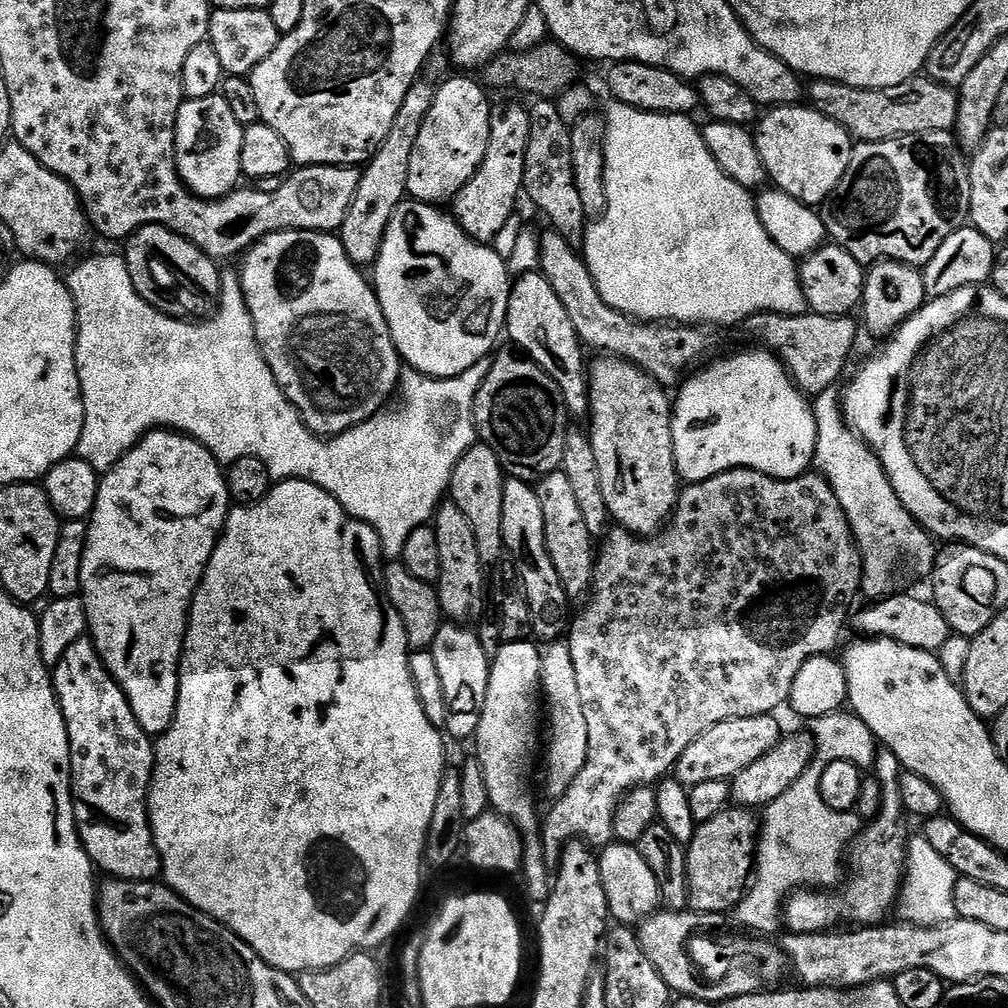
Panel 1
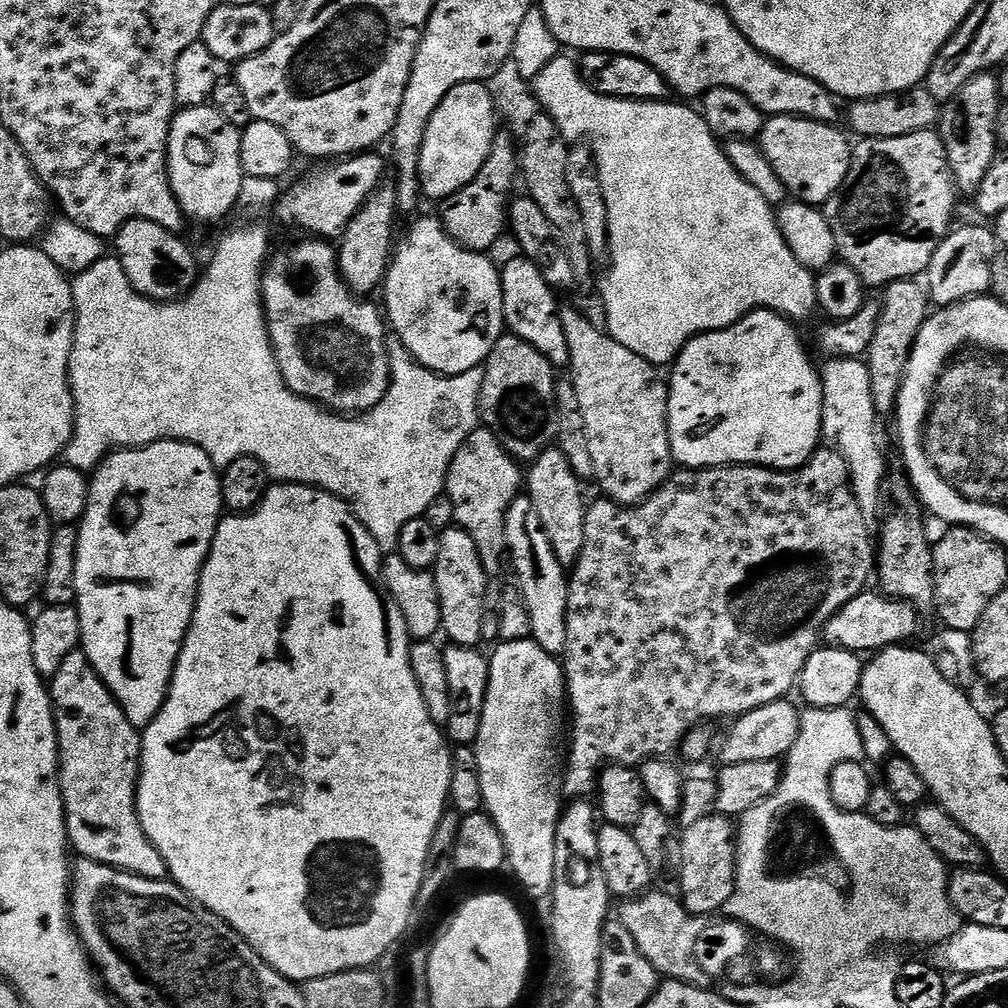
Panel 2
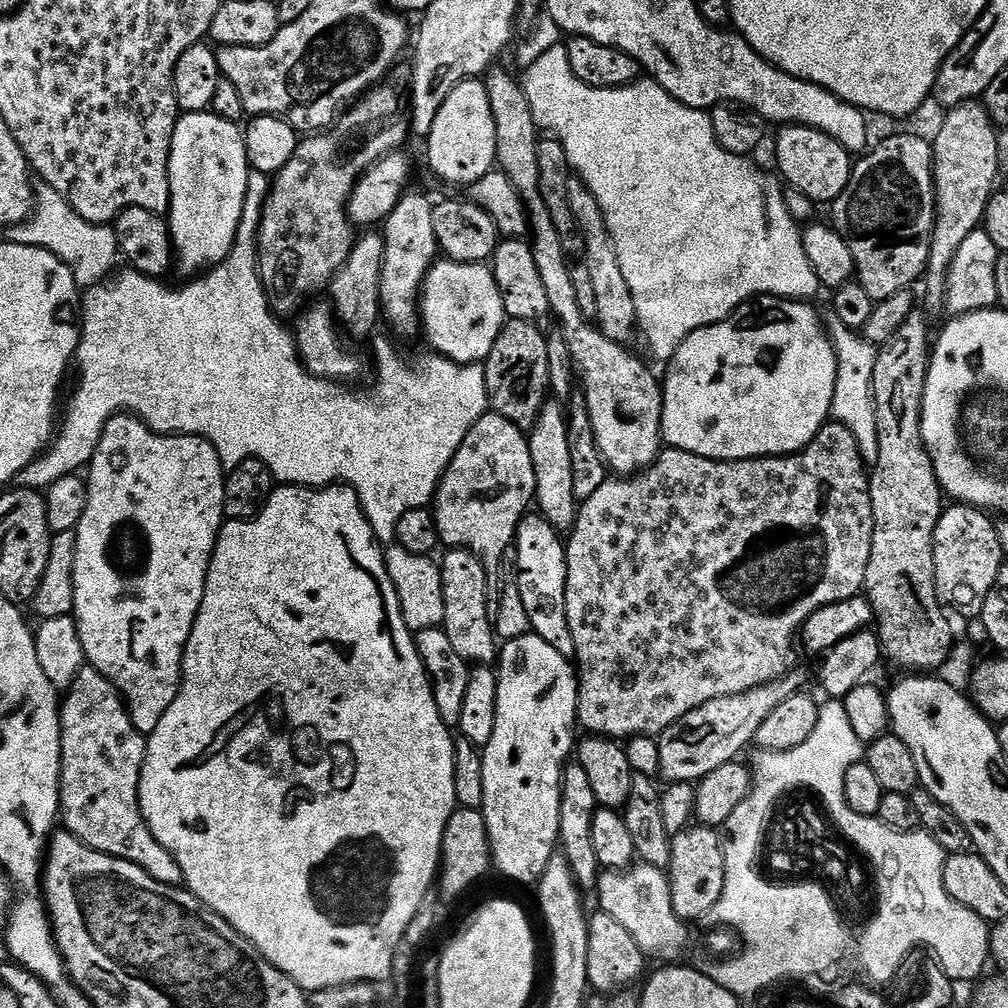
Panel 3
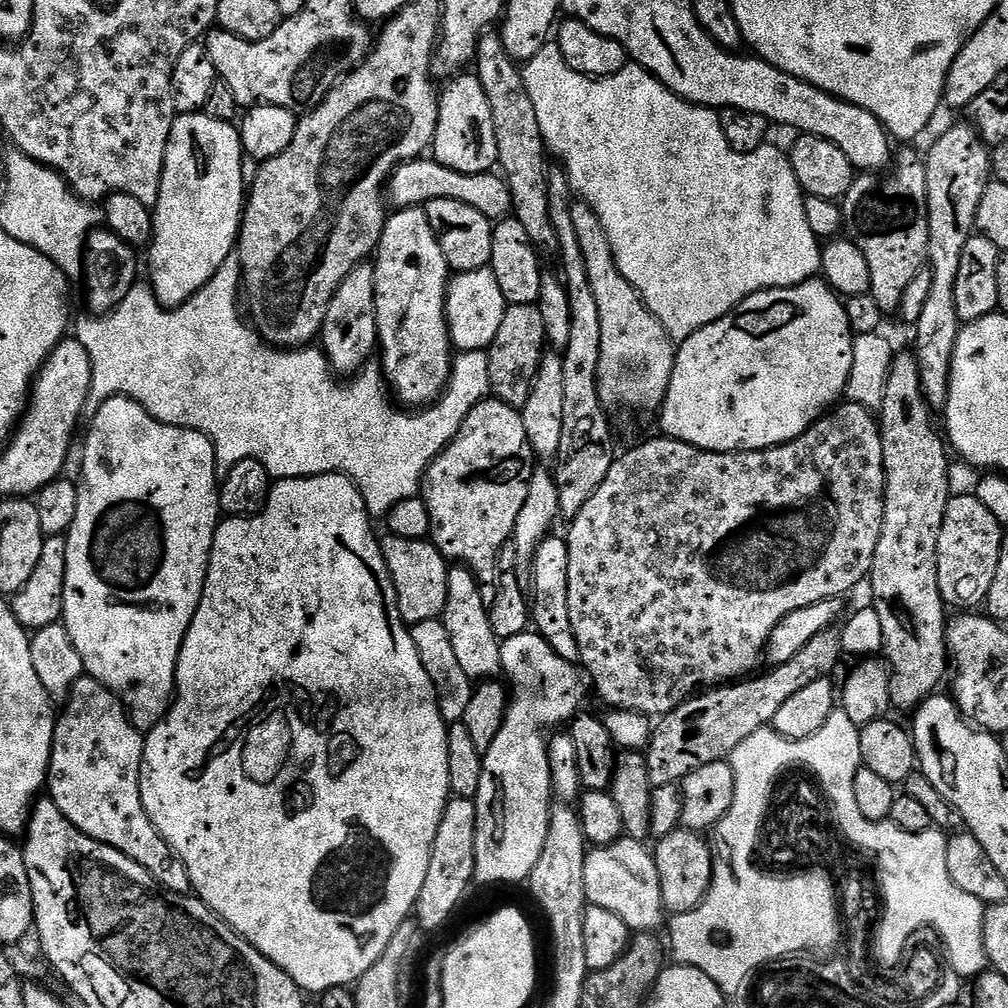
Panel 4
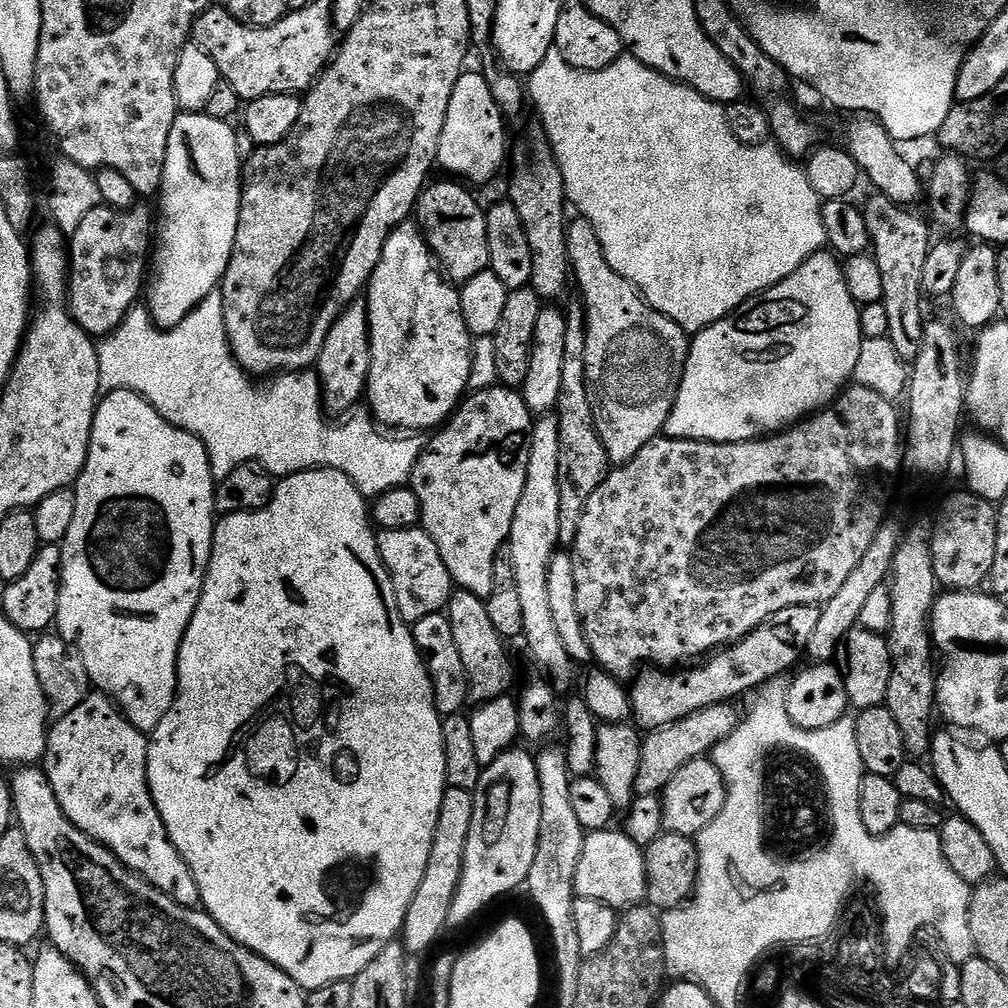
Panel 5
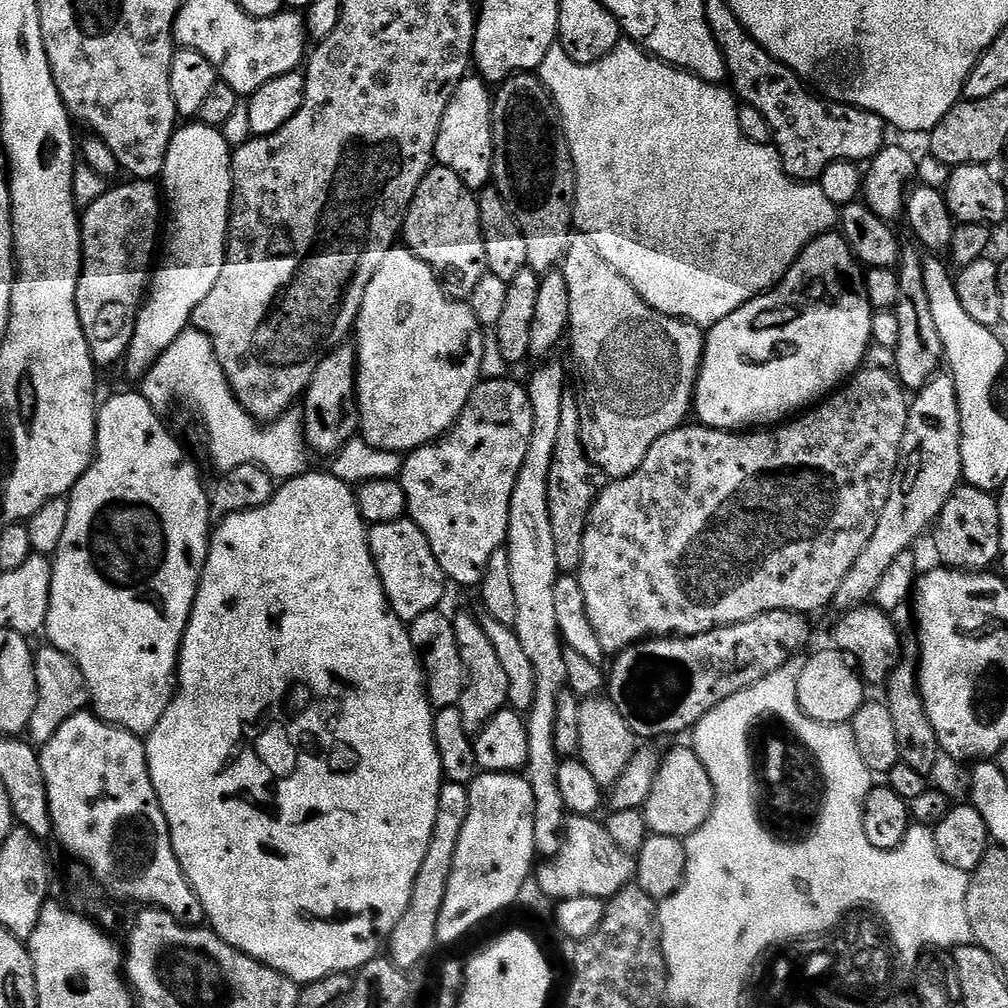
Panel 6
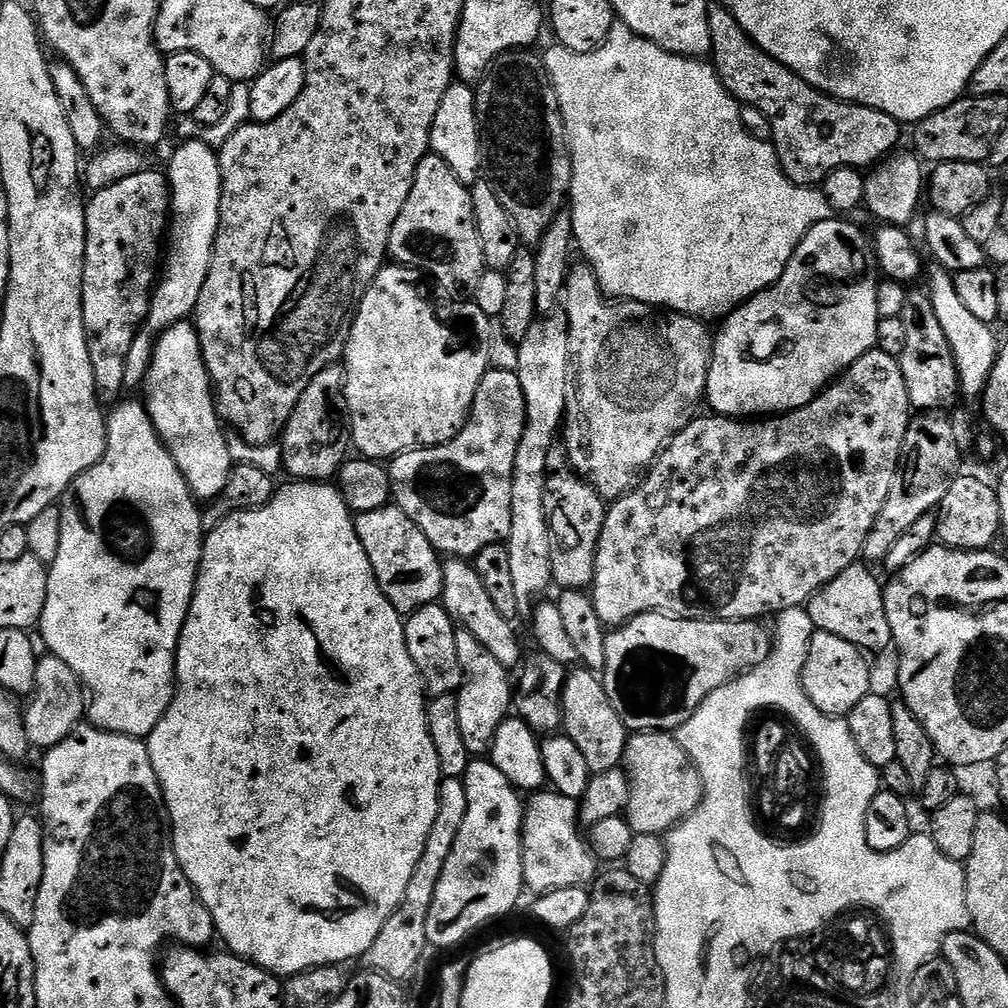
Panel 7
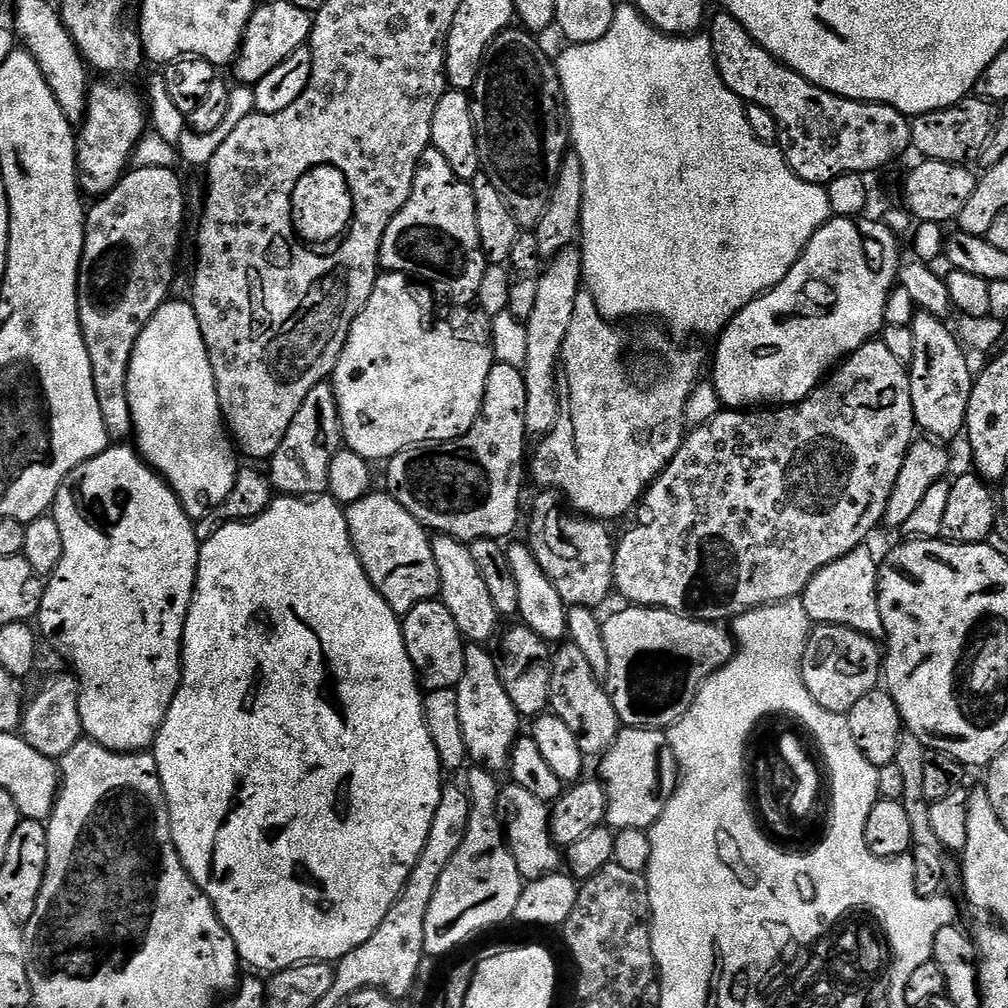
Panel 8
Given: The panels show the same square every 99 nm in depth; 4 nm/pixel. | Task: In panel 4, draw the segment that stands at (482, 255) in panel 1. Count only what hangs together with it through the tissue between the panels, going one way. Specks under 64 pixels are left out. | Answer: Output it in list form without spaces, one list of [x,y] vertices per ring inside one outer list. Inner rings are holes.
[[[491,267],[453,275],[444,307],[448,315],[448,333],[452,339],[453,349],[461,352],[487,350],[494,342],[494,334],[498,334],[498,326],[502,326],[505,307],[504,295]]]

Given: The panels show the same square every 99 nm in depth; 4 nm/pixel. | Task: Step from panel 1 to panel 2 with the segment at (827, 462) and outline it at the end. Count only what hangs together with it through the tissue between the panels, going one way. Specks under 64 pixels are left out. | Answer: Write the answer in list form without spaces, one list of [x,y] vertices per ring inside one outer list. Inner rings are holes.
[[[832,358],[827,361],[828,365],[823,365],[822,371],[820,373],[820,381],[822,382],[822,426],[820,431],[822,433],[823,439],[827,441],[831,447],[835,448],[836,451],[841,452],[846,458],[846,466],[848,467],[848,483],[854,494],[854,498],[858,502],[858,506],[864,515],[872,518],[875,517],[874,514],[879,510],[884,504],[884,496],[886,500],[886,488],[884,492],[884,475],[888,472],[888,460],[884,457],[884,452],[880,449],[880,436],[876,433],[876,419],[878,419],[878,413],[876,407],[874,406],[874,398],[872,397],[872,391],[870,390],[870,370],[868,369],[867,363],[860,358]]]

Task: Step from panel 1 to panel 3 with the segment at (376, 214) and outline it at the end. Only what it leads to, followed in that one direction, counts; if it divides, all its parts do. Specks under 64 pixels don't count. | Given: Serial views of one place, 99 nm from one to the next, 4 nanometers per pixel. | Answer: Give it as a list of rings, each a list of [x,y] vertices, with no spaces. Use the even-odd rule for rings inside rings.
[[[376,230],[365,232],[368,232],[365,236],[357,235],[355,237],[344,265],[336,272],[330,285],[330,293],[332,292],[330,307],[339,327],[349,337],[351,337],[350,335],[371,337],[377,331],[376,323],[381,323],[382,320],[380,279],[382,278],[382,262],[384,261],[384,237]]]

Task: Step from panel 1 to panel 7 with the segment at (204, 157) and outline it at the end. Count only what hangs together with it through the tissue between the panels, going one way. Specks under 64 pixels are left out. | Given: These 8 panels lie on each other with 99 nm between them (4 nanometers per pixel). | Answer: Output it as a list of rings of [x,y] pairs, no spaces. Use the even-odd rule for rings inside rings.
[[[192,140],[184,144],[172,156],[166,167],[168,186],[172,194],[170,209],[170,227],[166,232],[166,255],[162,260],[162,275],[152,293],[150,310],[144,320],[144,326],[134,338],[134,346],[130,346],[130,354],[126,358],[125,389],[131,390],[145,383],[148,379],[148,367],[152,364],[152,351],[156,348],[157,337],[170,326],[183,324],[195,313],[198,306],[198,294],[202,294],[202,286],[206,286],[206,274],[210,274],[210,262],[214,254],[214,242],[218,234],[220,221],[220,203],[222,202],[222,170],[220,158],[215,147],[203,144],[200,140]]]

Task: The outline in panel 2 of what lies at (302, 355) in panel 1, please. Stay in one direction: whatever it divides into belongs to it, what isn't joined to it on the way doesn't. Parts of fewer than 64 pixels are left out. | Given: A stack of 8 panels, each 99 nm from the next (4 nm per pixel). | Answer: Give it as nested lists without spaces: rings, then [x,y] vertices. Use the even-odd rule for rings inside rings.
[[[304,238],[301,244],[296,244],[293,248],[288,248],[285,252],[280,252],[267,261],[264,269],[264,278],[262,281],[262,299],[264,301],[264,316],[268,319],[268,333],[272,349],[276,355],[278,366],[282,370],[282,378],[287,382],[288,388],[296,392],[299,396],[304,396],[307,400],[312,400],[315,404],[321,405],[337,414],[359,414],[369,412],[382,398],[388,389],[388,340],[384,336],[386,332],[386,320],[382,315],[381,309],[368,304],[367,299],[361,298],[356,293],[351,292],[340,276],[340,269],[336,263],[337,249],[332,248],[331,243],[325,242],[320,238]]]

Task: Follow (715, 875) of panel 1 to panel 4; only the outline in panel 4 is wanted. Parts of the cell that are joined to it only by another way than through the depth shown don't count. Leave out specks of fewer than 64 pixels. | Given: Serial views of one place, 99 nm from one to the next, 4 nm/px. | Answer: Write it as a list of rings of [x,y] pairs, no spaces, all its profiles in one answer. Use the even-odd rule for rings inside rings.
[[[681,826],[666,834],[666,838],[655,841],[654,855],[665,913],[681,916],[692,912],[706,898],[712,885],[712,845],[704,838],[701,833]]]

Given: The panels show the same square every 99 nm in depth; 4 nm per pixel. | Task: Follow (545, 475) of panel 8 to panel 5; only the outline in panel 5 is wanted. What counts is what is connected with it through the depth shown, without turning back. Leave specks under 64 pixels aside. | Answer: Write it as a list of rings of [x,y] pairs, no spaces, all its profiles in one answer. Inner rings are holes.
[[[576,218],[568,225],[568,266],[575,287],[576,284],[580,287],[578,296],[584,306],[586,390],[596,433],[602,438],[602,446],[606,446],[606,454],[613,465],[629,464],[642,446],[664,431],[682,382],[690,336],[670,318],[654,311],[635,286],[612,269],[610,262],[606,262],[598,234],[594,234],[594,226],[586,219]]]

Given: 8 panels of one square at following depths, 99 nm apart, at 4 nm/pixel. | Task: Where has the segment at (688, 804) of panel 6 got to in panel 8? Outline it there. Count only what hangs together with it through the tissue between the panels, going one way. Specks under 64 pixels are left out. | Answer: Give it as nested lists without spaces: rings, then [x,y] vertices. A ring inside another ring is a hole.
[[[621,727],[616,743],[599,757],[598,779],[608,795],[607,827],[651,829],[676,792],[678,769],[667,735],[655,728]]]

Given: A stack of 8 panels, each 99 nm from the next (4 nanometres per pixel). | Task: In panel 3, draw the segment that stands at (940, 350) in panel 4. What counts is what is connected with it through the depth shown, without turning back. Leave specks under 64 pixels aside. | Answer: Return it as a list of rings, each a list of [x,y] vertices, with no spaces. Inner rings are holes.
[[[967,100],[956,108],[947,109],[943,113],[944,121],[936,132],[936,140],[932,144],[932,178],[936,182],[936,221],[930,242],[930,258],[927,269],[922,277],[922,284],[928,287],[928,304],[937,310],[944,307],[944,287],[948,277],[950,262],[954,262],[954,254],[958,254],[958,246],[962,241],[981,227],[984,211],[988,201],[997,191],[996,176],[1001,175],[997,155],[997,125],[993,124],[990,114],[983,103]]]

